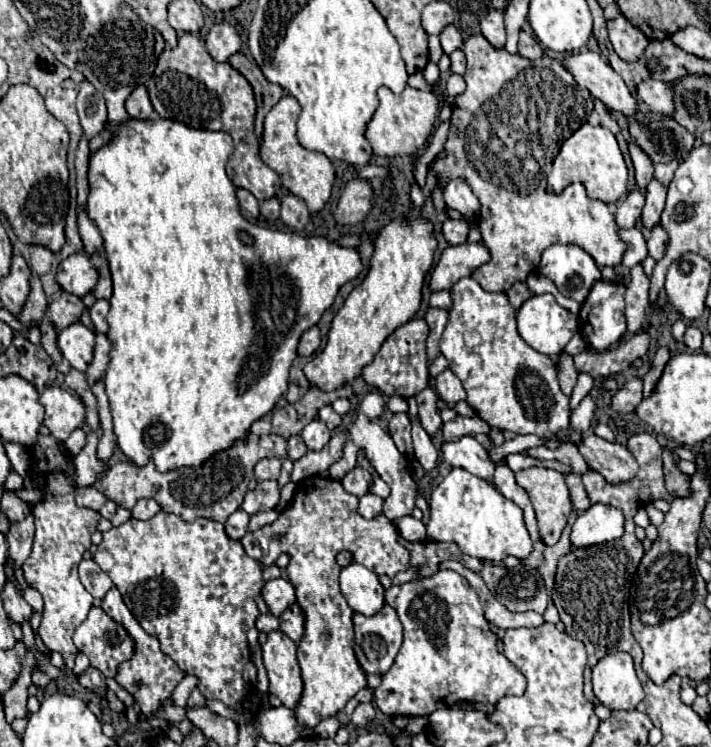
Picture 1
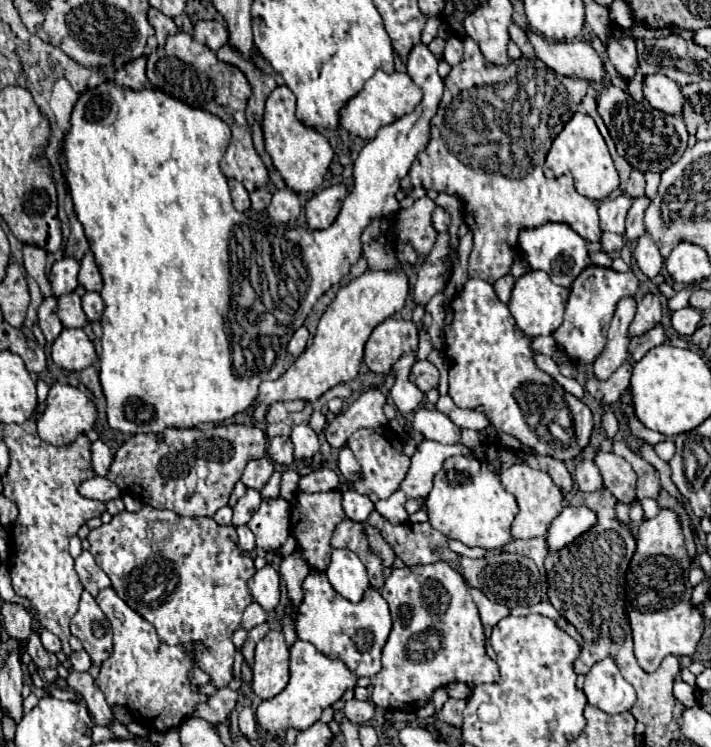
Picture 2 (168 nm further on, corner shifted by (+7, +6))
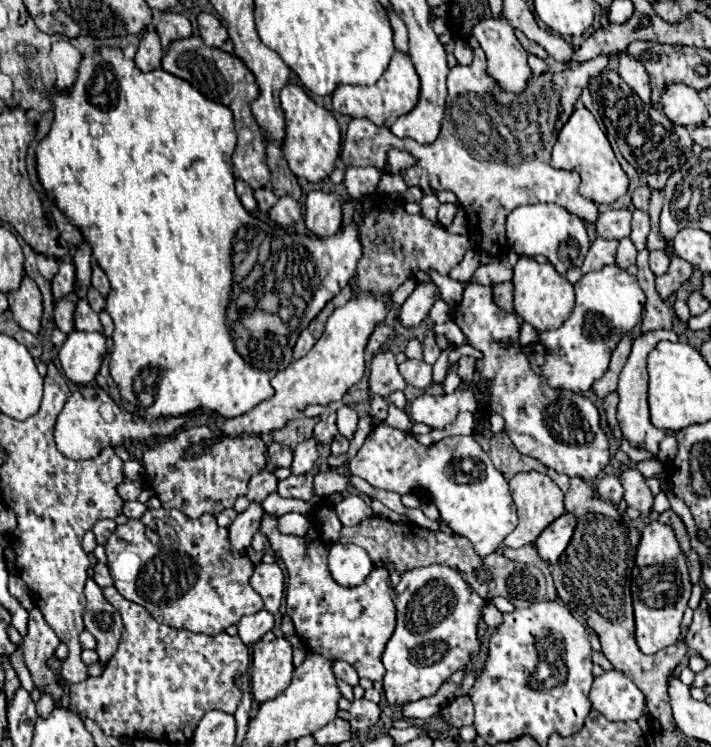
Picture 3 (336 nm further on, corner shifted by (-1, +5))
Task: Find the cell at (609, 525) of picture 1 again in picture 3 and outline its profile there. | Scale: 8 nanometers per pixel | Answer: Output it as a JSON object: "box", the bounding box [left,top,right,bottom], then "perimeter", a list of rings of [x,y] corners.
{"box":[536,514,576,564],"perimeter":[[[562,514],[560,518],[556,518],[536,540],[536,550],[540,554],[542,560],[546,560],[548,564],[554,564],[562,552],[566,550],[572,532],[576,526],[576,518],[572,514]]]}

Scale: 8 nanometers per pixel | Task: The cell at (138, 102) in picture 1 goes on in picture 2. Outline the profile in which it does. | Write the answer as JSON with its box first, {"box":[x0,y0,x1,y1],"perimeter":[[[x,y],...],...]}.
{"box":[114,57,146,91],"perimeter":[[[140,57],[140,59],[136,59],[136,63],[128,63],[128,67],[122,67],[120,71],[116,71],[114,81],[116,81],[116,85],[126,87],[126,89],[134,89],[134,91],[144,89],[144,83],[146,83],[146,59]]]}

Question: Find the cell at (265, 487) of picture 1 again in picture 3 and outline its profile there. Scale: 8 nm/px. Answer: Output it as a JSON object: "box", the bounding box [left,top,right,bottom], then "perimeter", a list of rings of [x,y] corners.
{"box":[228,502,264,554],"perimeter":[[[254,502],[248,506],[248,510],[244,510],[242,514],[238,514],[238,518],[228,528],[232,552],[236,552],[236,554],[246,554],[248,552],[250,542],[252,542],[252,536],[260,528],[262,516],[264,516],[262,506],[260,504],[254,504]]]}

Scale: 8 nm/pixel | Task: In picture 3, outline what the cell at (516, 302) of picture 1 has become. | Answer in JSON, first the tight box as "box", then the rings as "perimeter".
{"box":[494,282,514,312],"perimeter":[[[502,282],[494,286],[494,302],[506,310],[506,312],[514,312],[514,304],[512,304],[514,296],[512,296],[512,284],[510,282]]]}

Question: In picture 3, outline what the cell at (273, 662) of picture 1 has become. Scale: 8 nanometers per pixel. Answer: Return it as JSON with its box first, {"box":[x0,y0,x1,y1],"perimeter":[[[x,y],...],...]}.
{"box":[252,636,292,704],"perimeter":[[[280,636],[272,642],[256,642],[252,646],[252,696],[258,704],[282,694],[292,680],[292,646]]]}

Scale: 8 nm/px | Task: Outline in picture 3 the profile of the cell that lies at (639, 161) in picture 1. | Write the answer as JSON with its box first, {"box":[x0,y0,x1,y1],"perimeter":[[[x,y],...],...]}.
{"box":[632,186,650,210],"perimeter":[[[638,186],[636,192],[632,194],[632,204],[638,210],[648,210],[648,200],[650,200],[650,188],[648,186]]]}

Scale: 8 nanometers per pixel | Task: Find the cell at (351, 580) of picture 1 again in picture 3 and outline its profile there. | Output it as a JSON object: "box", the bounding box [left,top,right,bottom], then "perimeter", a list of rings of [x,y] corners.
{"box":[328,544,372,586],"perimeter":[[[332,544],[328,556],[328,568],[340,586],[362,584],[372,570],[368,552],[356,544]]]}

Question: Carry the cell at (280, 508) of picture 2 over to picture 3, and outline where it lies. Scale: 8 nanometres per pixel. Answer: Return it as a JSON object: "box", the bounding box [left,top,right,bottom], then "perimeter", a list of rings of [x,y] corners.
{"box":[260,514,396,682],"perimeter":[[[268,514],[262,518],[260,532],[268,536],[274,552],[288,570],[286,614],[292,618],[296,634],[302,638],[302,642],[328,660],[344,660],[352,664],[360,678],[368,678],[372,682],[382,680],[384,664],[380,656],[396,626],[396,608],[388,584],[390,570],[386,562],[376,562],[360,586],[344,588],[332,578],[328,570],[330,544],[320,538],[306,542],[306,538],[300,536],[280,534],[278,518]]]}

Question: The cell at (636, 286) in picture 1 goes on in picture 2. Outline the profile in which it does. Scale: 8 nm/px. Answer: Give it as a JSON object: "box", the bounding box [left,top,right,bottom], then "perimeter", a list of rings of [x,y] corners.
{"box":[594,297,636,379],"perimeter":[[[634,297],[620,299],[608,329],[606,347],[594,361],[594,375],[598,379],[608,379],[608,375],[612,375],[612,371],[616,371],[616,367],[620,367],[620,363],[628,359],[628,341],[630,341],[628,325],[634,319],[634,313],[636,313]]]}

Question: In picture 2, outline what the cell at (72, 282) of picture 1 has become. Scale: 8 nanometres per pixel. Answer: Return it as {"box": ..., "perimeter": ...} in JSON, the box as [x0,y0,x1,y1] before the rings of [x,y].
{"box":[48,255,80,297],"perimeter":[[[64,255],[62,259],[58,259],[52,265],[48,279],[50,279],[50,285],[52,285],[54,297],[72,293],[78,287],[78,271],[80,271],[80,263],[74,257],[68,257],[68,255]]]}

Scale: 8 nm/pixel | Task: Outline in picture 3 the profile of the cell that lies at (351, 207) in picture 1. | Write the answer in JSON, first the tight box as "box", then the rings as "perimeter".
{"box":[306,190,342,238],"perimeter":[[[314,190],[306,198],[306,228],[318,238],[334,236],[342,222],[342,198],[322,190]]]}

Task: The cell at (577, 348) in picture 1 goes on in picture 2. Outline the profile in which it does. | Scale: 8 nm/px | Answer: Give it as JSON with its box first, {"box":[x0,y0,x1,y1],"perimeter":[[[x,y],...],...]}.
{"box":[532,335,560,355],"perimeter":[[[548,335],[548,337],[536,337],[536,339],[532,339],[532,349],[536,353],[542,353],[542,355],[554,355],[554,351],[560,349],[560,347],[558,347],[556,339],[552,335]]]}

